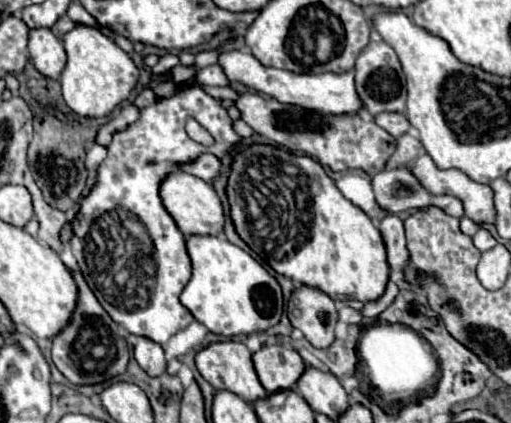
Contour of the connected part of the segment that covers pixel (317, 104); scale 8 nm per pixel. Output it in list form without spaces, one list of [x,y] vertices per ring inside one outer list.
[[[225,51],[219,55],[219,65],[223,65],[229,79],[239,81],[259,93],[271,95],[281,103],[297,105],[309,111],[341,117],[341,115],[357,115],[363,109],[363,101],[355,89],[355,71],[337,75],[337,73],[321,73],[321,75],[297,75],[285,69],[263,67],[251,53],[243,51]]]

